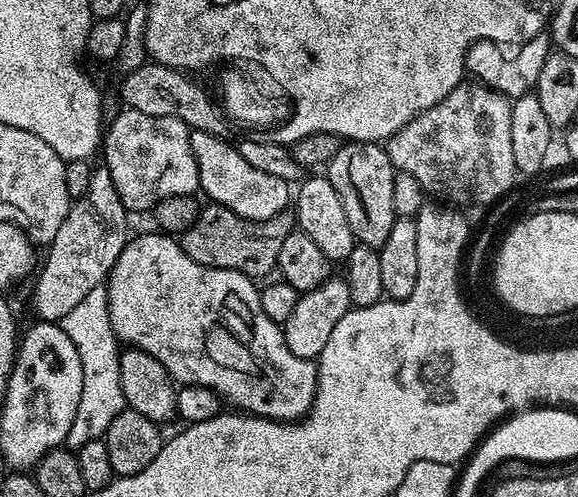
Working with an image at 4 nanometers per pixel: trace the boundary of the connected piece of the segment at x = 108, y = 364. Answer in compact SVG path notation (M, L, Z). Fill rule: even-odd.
M104 285L97 286L80 300L75 307L63 316L59 325L70 337L83 366L83 391L79 396L78 411L75 412L74 423L65 437L68 449L78 450L91 440L102 438L110 427L112 420L123 409L126 409L123 396L122 376L119 373L121 344L110 322L108 312L107 289Z

